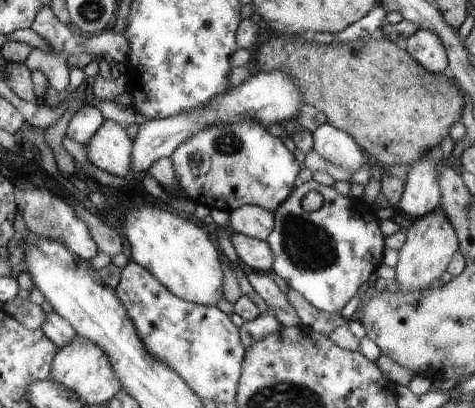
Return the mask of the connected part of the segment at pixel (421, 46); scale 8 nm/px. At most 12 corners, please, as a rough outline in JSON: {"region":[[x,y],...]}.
{"region":[[414,30],[406,51],[430,73],[447,72],[447,50],[438,35]]}

